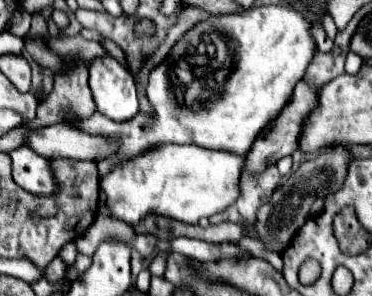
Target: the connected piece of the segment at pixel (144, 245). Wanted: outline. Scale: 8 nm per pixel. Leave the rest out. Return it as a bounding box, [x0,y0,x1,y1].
[132,233,156,257]

